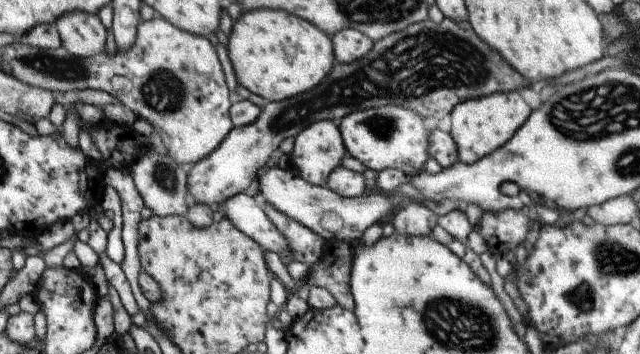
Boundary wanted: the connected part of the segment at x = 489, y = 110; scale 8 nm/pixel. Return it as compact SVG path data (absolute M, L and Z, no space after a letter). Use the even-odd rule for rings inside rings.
M517 91L495 92L457 104L449 115L451 130L448 134L457 148L458 163L473 164L504 146L531 112Z

